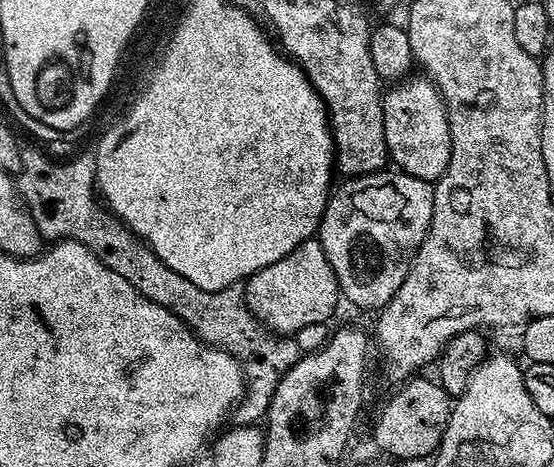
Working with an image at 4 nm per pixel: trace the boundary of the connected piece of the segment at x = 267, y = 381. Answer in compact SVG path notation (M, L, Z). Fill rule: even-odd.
M24 148L17 188L23 204L30 209L31 217L37 223L39 234L48 242L76 241L89 247L105 267L129 279L141 295L173 311L173 315L180 317L199 340L233 354L242 365L245 378L245 392L237 406L238 424L255 425L266 418L277 383L281 383L285 371L299 361L301 354L293 339L276 336L252 315L242 284L230 285L221 291L201 291L201 287L193 287L189 279L181 279L177 271L169 271L155 252L104 206L95 188L94 156L50 161L41 150Z

